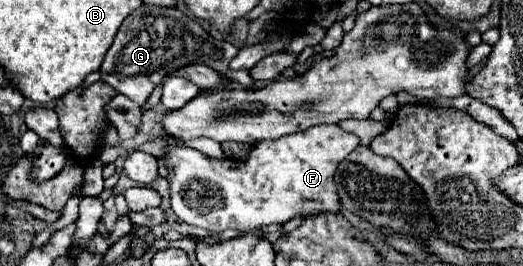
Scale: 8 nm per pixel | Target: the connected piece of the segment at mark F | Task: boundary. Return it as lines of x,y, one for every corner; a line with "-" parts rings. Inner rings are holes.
311,126
303,134
289,134
275,142
257,142
245,162
237,160
215,160
201,154
185,144
171,144
163,156
169,170
171,188
171,210
183,220
197,228
219,234
227,228
251,230
267,224
283,224
295,216
313,216
321,212
339,212
339,196
335,190
333,174
337,164
347,158
359,146
359,138
339,126

